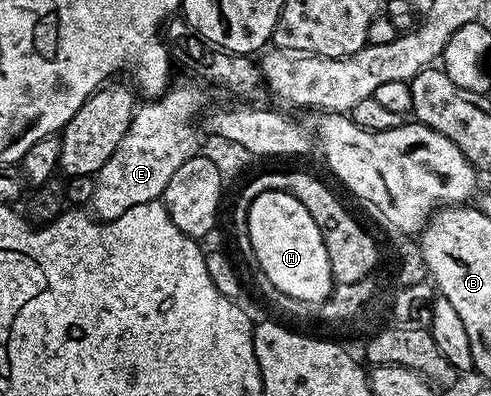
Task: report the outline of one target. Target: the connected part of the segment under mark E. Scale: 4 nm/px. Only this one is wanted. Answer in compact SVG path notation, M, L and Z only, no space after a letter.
M188 83L176 86L169 86L163 95L137 106L126 137L118 141L118 149L110 153L110 161L106 161L106 165L96 172L96 188L90 204L95 218L101 221L117 219L126 213L126 209L134 209L134 205L146 205L160 199L166 185L170 185L170 177L174 177L178 168L186 165L186 161L193 159L201 150L201 132L198 127L196 132L191 119L192 115L201 114L204 95Z

